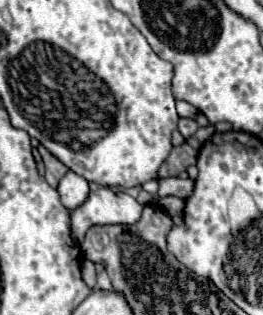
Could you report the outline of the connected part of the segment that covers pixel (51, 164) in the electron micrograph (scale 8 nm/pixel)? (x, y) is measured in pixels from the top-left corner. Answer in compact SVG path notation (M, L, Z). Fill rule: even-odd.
M39 146L39 152L41 152L43 162L45 162L45 180L49 182L51 188L57 188L59 180L69 172L69 168L61 160L57 160L49 150L45 150L43 146Z

